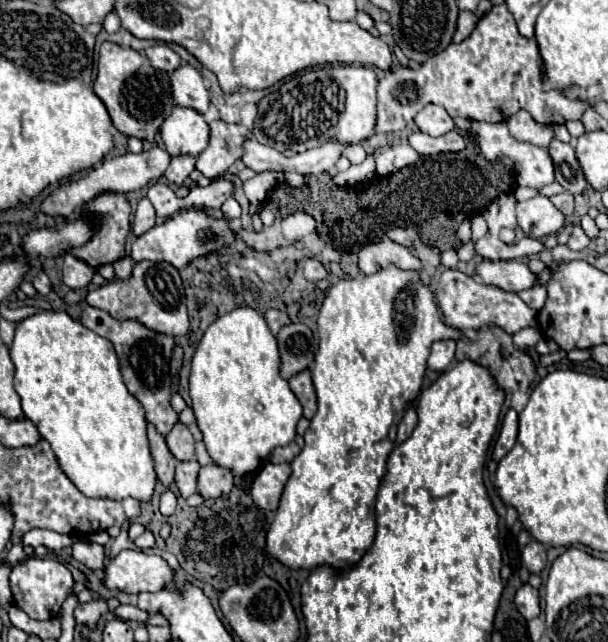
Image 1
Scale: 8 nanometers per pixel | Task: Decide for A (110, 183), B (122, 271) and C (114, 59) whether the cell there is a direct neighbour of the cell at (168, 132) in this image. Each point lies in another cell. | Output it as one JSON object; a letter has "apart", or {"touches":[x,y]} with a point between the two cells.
{"A":{"touches":[168,152]},"B":"apart","C":{"touches":[164,118]}}

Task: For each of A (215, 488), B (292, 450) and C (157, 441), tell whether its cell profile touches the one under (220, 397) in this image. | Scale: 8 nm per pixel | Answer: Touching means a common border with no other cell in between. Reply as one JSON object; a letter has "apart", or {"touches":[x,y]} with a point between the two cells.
{"A":{"touches":[227,468]},"B":{"touches":[280,446]},"C":"apart"}

